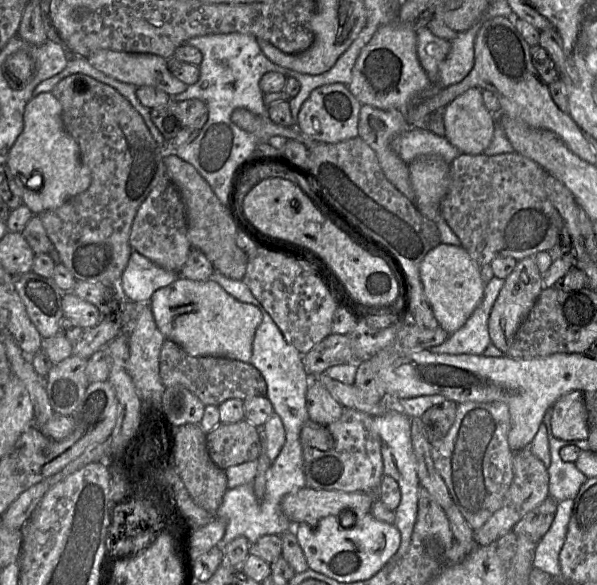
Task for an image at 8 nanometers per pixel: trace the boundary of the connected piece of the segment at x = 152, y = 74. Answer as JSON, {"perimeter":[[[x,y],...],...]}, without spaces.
{"perimeter":[[[100,49],[87,60],[107,76],[136,87],[152,86],[170,96],[180,94],[188,87],[172,75],[167,60],[155,54]]]}

